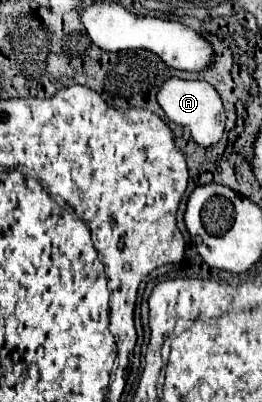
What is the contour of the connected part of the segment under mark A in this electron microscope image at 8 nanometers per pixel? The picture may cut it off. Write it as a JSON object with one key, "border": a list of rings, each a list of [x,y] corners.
{"border":[[[169,78],[157,90],[157,102],[171,122],[189,128],[191,138],[197,144],[207,148],[207,146],[213,146],[221,140],[223,128],[225,128],[225,108],[223,108],[219,94],[215,92],[215,88],[209,82]]]}

